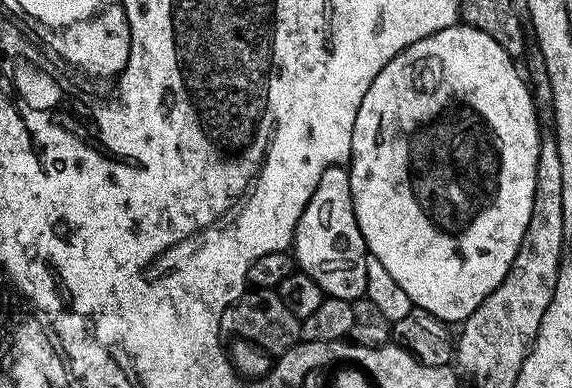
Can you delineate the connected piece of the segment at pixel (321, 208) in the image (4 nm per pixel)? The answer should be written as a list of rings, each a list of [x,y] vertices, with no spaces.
[[[344,167],[328,168],[311,194],[311,202],[303,210],[293,234],[291,245],[295,264],[306,272],[326,297],[334,296],[350,302],[365,296],[367,286],[367,255],[365,239],[353,209],[349,173]]]

